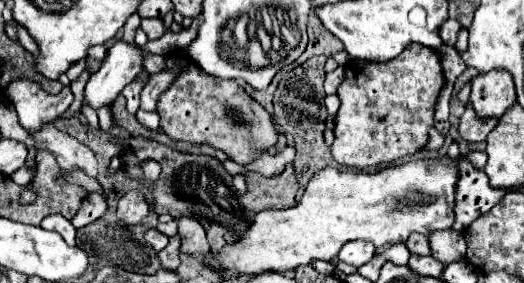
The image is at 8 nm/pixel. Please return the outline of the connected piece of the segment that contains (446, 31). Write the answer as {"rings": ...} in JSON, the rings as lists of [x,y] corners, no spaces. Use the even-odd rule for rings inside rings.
{"rings":[[[449,18],[441,28],[439,28],[439,34],[441,34],[441,40],[447,44],[447,46],[455,46],[455,40],[457,40],[457,32],[459,32],[459,22]]]}

